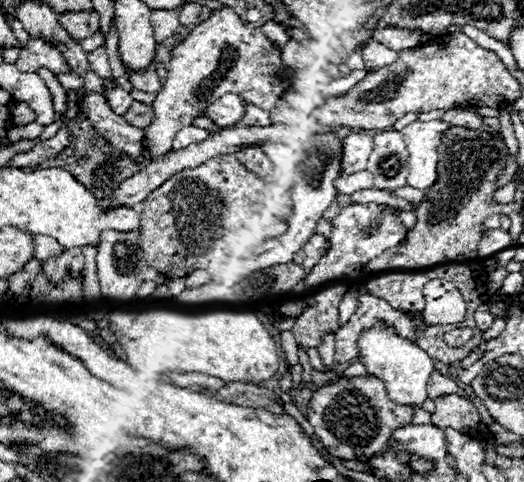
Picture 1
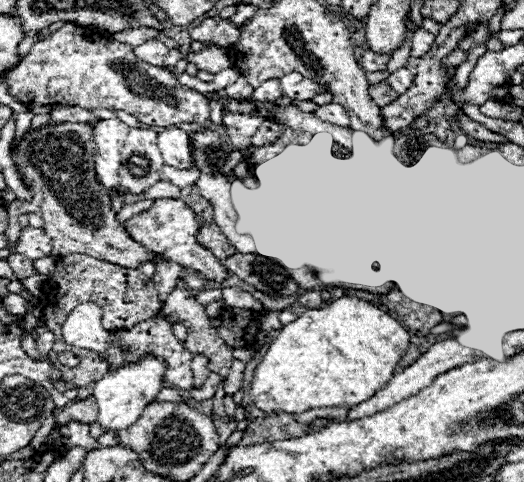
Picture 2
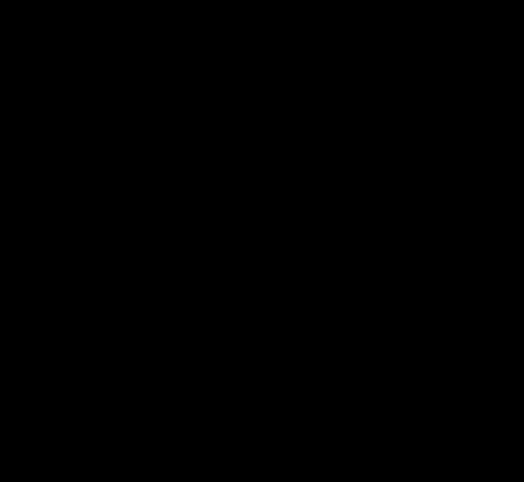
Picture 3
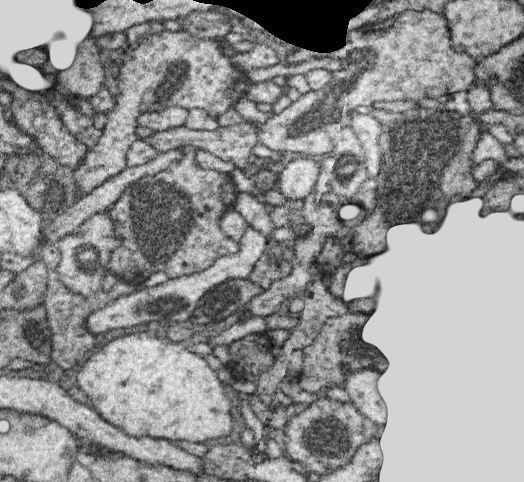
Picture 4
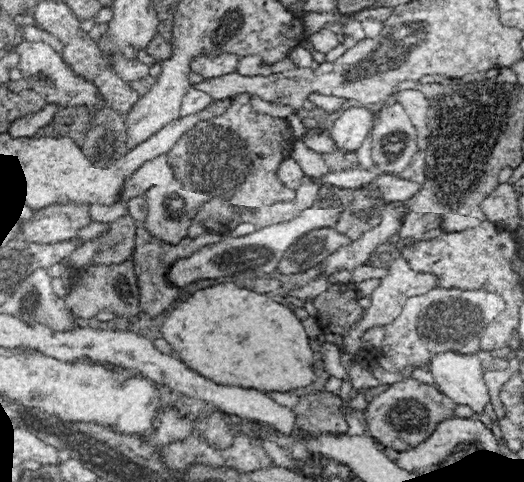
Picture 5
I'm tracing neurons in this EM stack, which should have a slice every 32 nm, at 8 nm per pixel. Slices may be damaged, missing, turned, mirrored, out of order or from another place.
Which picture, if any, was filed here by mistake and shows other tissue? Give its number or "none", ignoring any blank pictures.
none

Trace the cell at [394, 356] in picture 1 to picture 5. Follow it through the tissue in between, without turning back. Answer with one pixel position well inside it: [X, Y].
[461, 379]

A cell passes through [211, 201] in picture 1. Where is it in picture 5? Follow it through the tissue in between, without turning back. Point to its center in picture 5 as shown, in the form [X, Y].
[229, 165]

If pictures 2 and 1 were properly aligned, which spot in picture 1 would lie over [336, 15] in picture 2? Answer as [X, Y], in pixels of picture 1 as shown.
[184, 35]

